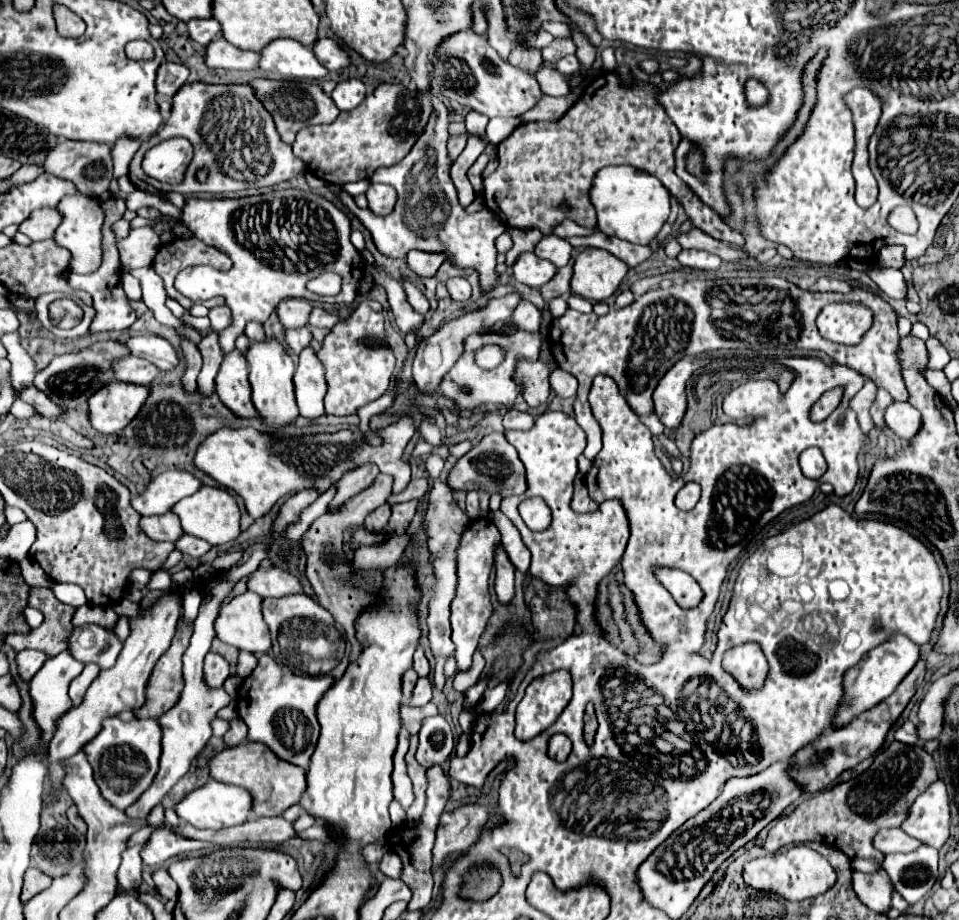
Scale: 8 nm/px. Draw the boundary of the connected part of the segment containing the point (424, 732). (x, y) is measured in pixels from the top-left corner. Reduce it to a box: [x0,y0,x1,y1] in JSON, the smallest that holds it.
[416,714,454,768]

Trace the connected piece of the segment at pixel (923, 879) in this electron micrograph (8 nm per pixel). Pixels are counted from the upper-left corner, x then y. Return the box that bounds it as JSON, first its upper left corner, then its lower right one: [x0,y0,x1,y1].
[882,844,938,904]

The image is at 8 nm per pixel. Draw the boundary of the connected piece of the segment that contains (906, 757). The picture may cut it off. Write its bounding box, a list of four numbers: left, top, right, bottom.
[764,740,938,860]

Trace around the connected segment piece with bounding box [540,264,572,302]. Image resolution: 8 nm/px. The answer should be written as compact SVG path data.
M572 264L558 270L558 274L540 288L544 302L548 302L554 296L568 296L570 294L570 278L572 278Z

